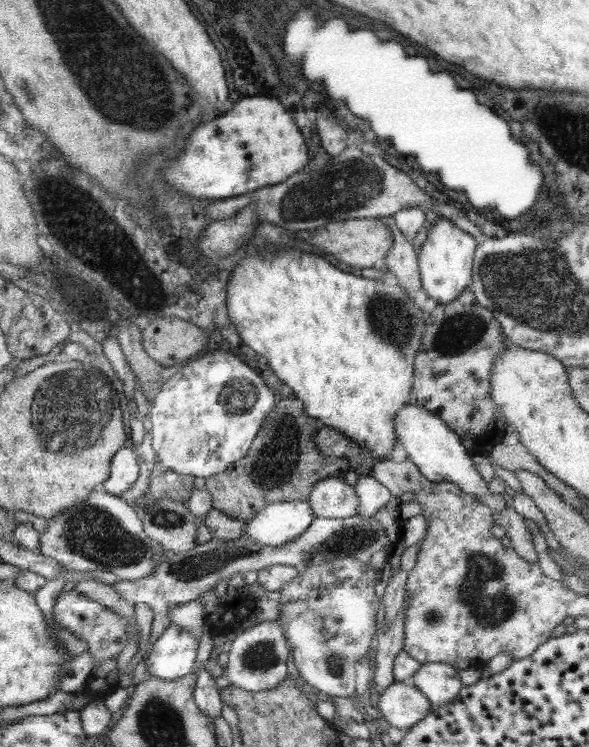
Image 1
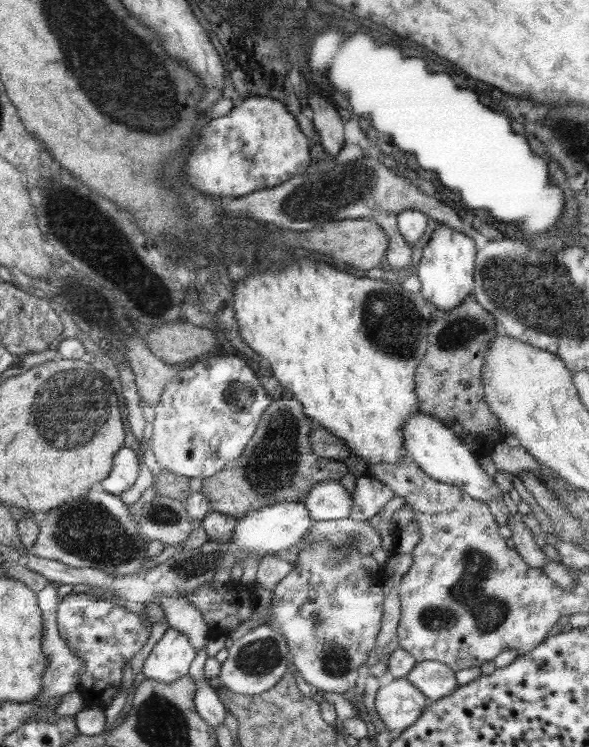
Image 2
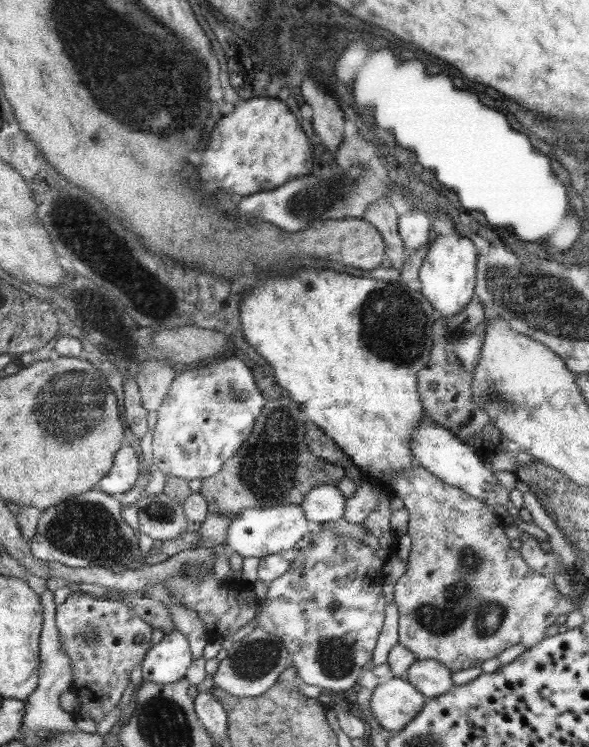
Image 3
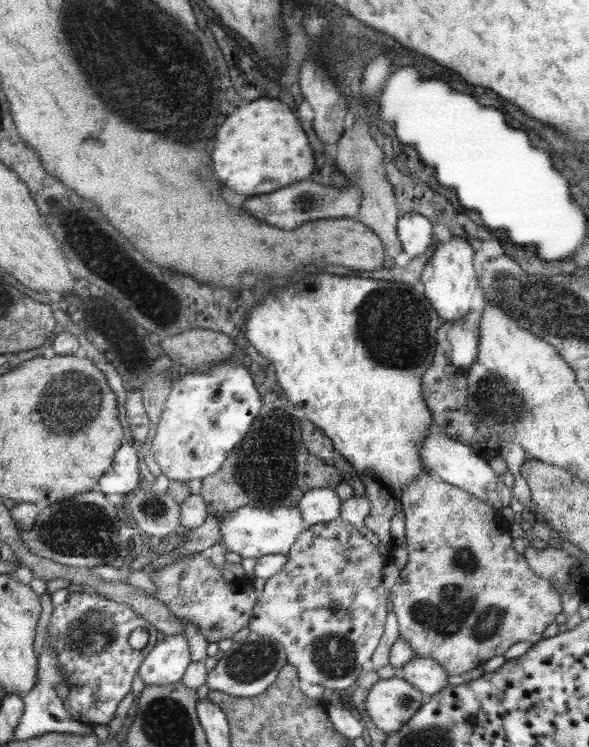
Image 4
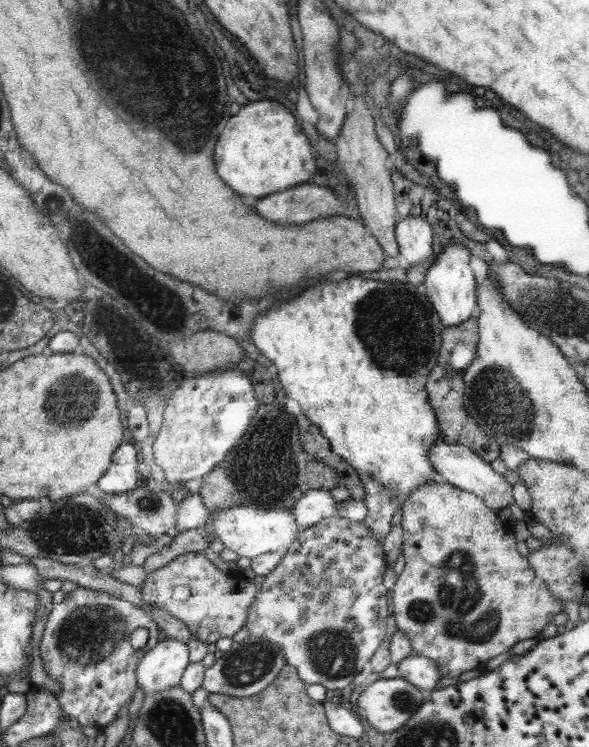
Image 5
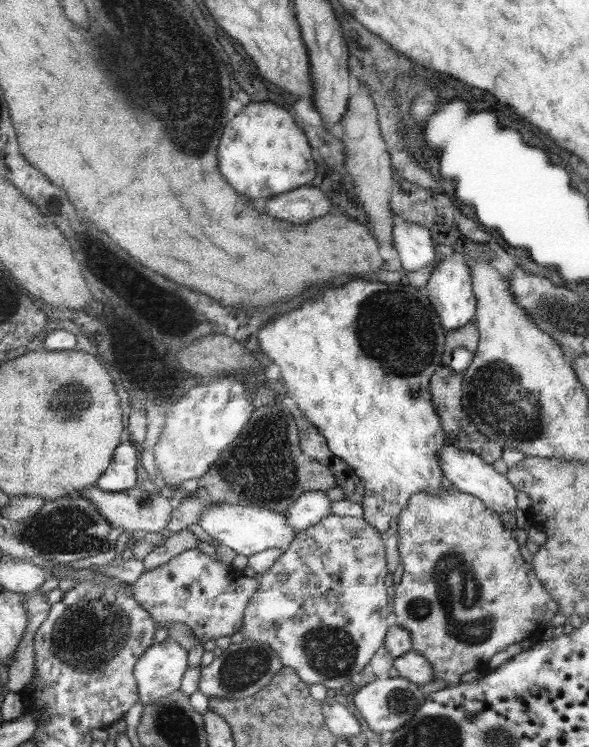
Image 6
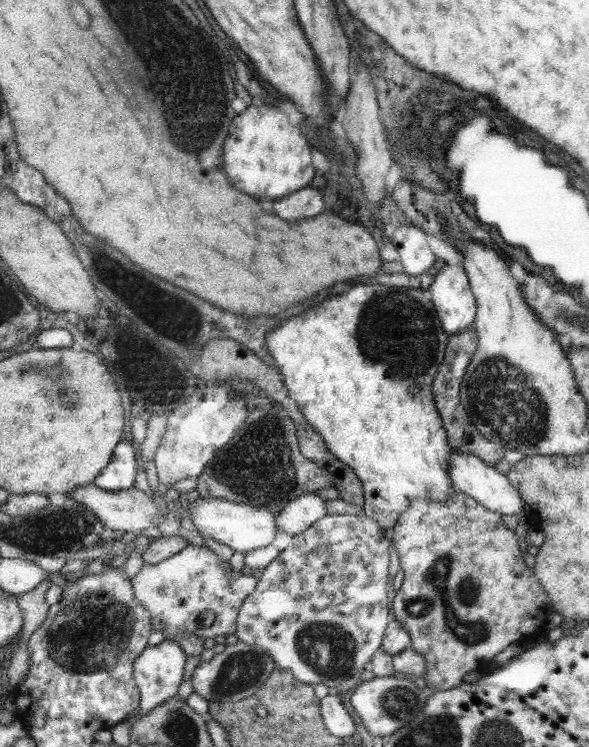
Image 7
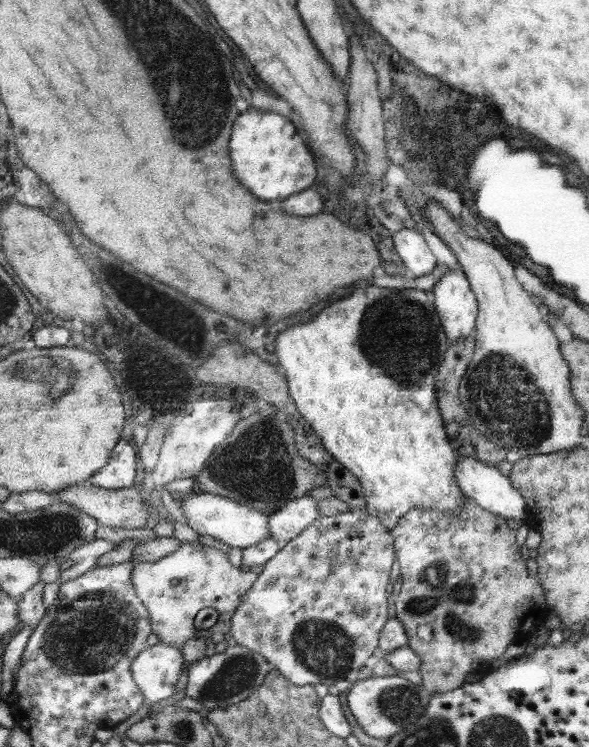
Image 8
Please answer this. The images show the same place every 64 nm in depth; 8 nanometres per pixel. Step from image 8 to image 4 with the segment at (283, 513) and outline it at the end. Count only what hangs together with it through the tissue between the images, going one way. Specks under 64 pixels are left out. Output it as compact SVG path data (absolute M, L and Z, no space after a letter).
M323 487L308 490L297 503L304 526L331 522L338 519L342 500L337 497L333 489Z

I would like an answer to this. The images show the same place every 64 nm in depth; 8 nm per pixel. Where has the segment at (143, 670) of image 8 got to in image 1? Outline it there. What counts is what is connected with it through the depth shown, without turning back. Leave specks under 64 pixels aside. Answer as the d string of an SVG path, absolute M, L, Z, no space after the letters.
M169 625L151 645L147 663L149 677L172 681L191 673L197 640L177 625Z

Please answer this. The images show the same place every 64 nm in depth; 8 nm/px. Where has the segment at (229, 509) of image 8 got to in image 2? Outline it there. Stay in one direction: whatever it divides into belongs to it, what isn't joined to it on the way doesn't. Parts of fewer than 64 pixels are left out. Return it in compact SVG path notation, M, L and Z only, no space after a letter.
M283 501L245 513L243 518L237 519L229 541L249 555L275 554L284 552L305 538L312 524L312 517L304 503Z

